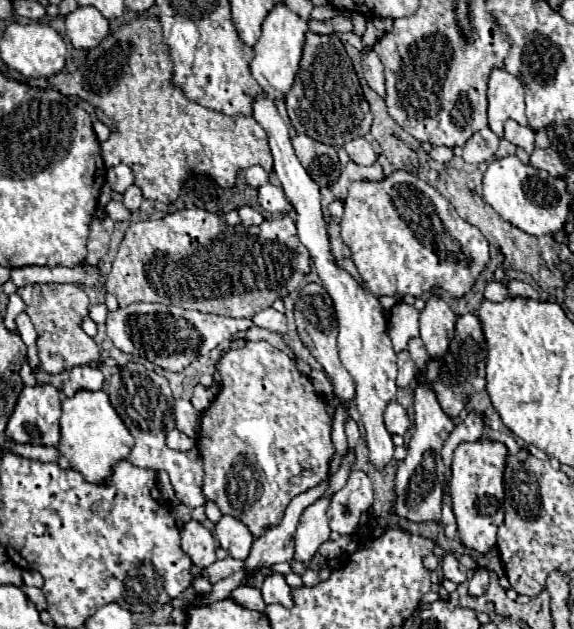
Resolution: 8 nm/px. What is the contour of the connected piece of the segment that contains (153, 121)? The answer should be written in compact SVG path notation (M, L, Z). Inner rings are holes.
M140 16L140 18L134 18L134 20L132 20L130 24L126 24L126 26L120 26L114 34L106 36L106 38L100 42L100 46L96 46L94 50L88 52L86 62L78 68L78 72L80 72L80 74L74 74L74 76L82 76L82 80L78 80L78 82L84 82L84 84L66 84L66 74L64 74L64 72L60 72L60 74L56 74L56 76L52 76L52 78L48 78L48 80L52 82L52 86L54 86L58 92L62 92L62 94L66 94L66 96L80 96L80 98L84 98L88 104L92 104L92 106L96 106L96 108L100 108L100 110L104 110L104 112L110 112L110 120L112 120L116 132L120 132L120 136L122 136L122 138L126 140L126 144L128 144L128 156L126 156L126 160L122 160L122 162L124 162L126 166L132 168L134 178L136 178L134 184L142 190L142 194L144 194L146 200L154 200L154 202L158 200L158 202L164 202L164 204L174 202L174 200L178 198L178 194L180 194L180 188L182 188L184 180L192 174L194 168L196 168L196 174L210 174L222 188L232 188L232 186L234 186L234 178L236 178L236 172L238 172L240 168L246 170L246 168L258 164L258 166L262 166L268 174L272 172L272 154L270 154L270 146L268 146L268 140L266 140L266 130L264 130L254 118L240 116L240 118L232 120L232 118L224 116L222 112L208 110L208 108L204 108L204 106L200 106L200 104L188 100L188 98L182 94L180 88L176 88L176 86L170 84L170 76L172 76L170 50L168 50L168 46L162 42L162 28L160 28L158 18L144 18L144 16Z

